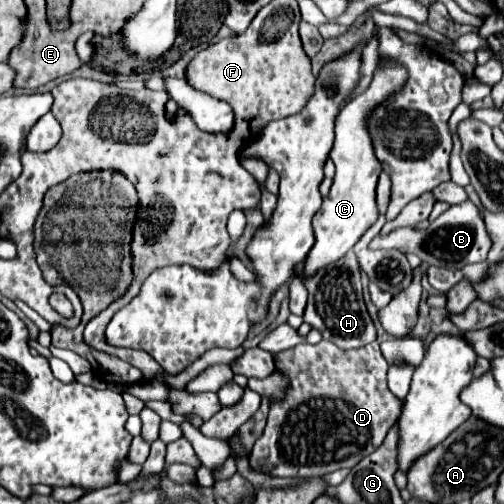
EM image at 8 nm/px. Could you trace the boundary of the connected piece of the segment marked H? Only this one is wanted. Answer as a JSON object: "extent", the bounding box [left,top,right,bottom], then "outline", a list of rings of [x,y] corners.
{"extent":[303,251,377,349],"outline":[[[349,251],[339,261],[327,265],[325,269],[317,271],[315,277],[307,279],[305,283],[309,291],[309,301],[305,307],[303,319],[321,331],[323,339],[339,345],[341,349],[353,349],[363,347],[371,341],[375,341],[377,331],[373,325],[373,319],[365,307],[363,301],[363,287],[361,287],[361,269],[359,261],[353,251]]]}

